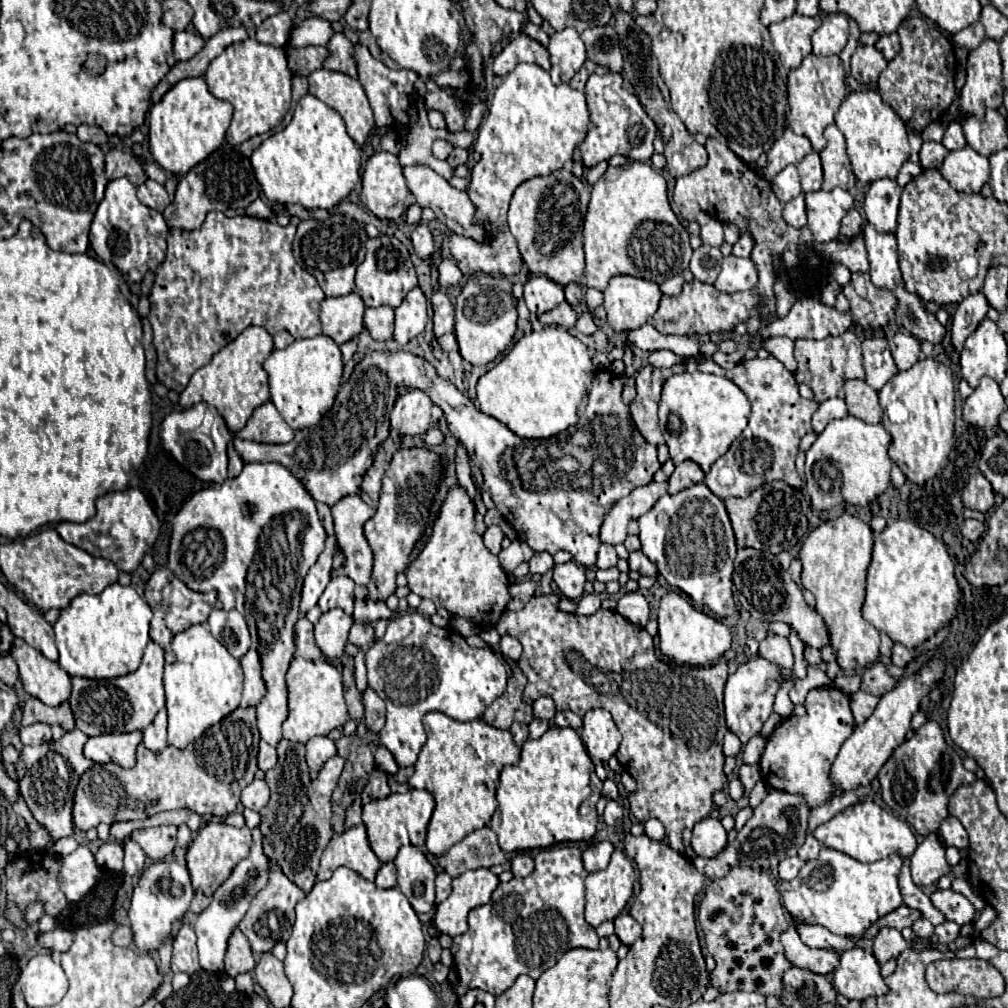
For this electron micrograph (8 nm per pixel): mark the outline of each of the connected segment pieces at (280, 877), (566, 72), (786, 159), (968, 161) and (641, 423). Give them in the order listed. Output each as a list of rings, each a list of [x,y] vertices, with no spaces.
[[[281,870],[269,872],[267,886],[253,896],[247,914],[241,918],[241,922],[237,926],[247,936],[253,952],[269,952],[279,940],[289,938],[291,926],[293,926],[293,920],[295,920],[293,908],[303,898],[305,898],[305,892],[301,892],[301,888],[297,888]]]
[[[565,28],[561,32],[555,32],[547,48],[551,56],[553,84],[569,82],[587,60],[585,44],[575,28]]]
[[[787,128],[785,134],[767,152],[767,166],[761,172],[767,180],[773,180],[773,176],[777,176],[785,166],[799,164],[811,152],[811,142],[805,136],[799,136],[791,128]]]
[[[965,146],[945,156],[941,174],[959,192],[981,192],[983,184],[989,180],[989,160],[977,154],[971,146]]]
[[[645,366],[639,372],[635,372],[637,396],[629,404],[631,416],[643,438],[655,446],[665,442],[657,420],[657,402],[661,398],[661,388],[665,380],[671,378],[673,374],[675,368],[653,368],[653,366]]]

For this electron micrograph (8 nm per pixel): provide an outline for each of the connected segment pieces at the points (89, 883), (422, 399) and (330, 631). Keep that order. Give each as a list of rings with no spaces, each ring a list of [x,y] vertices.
[[[79,846],[75,852],[63,858],[59,872],[59,884],[69,902],[79,902],[99,880],[101,870],[87,846]]]
[[[407,390],[395,400],[391,428],[401,436],[421,436],[431,424],[431,398],[423,390]]]
[[[339,608],[321,614],[319,622],[315,624],[315,642],[329,660],[343,656],[351,624],[353,618],[345,616],[345,612],[341,612]]]

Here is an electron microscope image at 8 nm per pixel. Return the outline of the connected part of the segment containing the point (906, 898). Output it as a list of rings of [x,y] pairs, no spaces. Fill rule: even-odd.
[[[909,858],[903,860],[903,868],[901,868],[901,876],[899,876],[899,888],[901,888],[903,902],[905,902],[909,908],[921,910],[923,916],[925,916],[927,920],[931,920],[933,924],[941,924],[941,922],[943,922],[943,914],[933,908],[933,904],[931,904],[931,900],[927,898],[927,894],[911,880]]]

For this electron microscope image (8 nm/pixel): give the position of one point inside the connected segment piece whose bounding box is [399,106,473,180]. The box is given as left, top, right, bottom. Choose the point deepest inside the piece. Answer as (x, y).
(417, 140)

